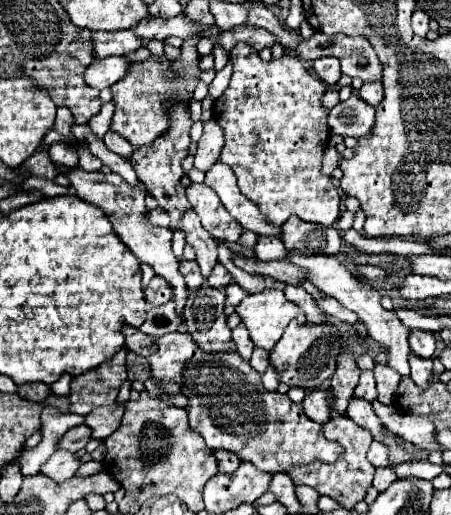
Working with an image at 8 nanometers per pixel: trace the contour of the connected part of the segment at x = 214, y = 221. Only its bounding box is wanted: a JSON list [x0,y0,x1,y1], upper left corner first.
[186,183,244,241]

